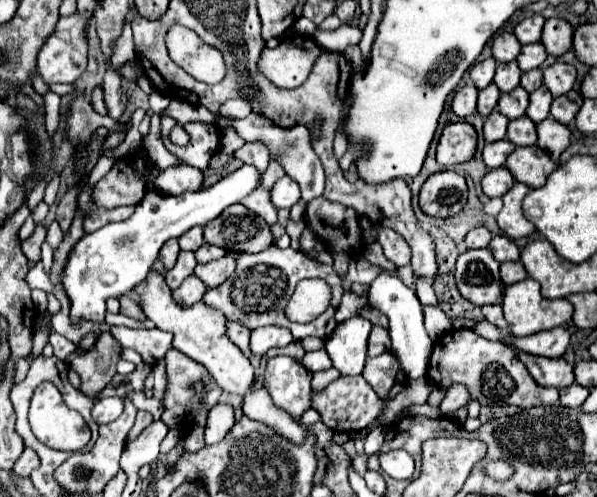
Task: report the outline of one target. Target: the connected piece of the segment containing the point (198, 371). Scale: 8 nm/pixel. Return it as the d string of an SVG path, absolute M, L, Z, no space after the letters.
M169 349L165 355L165 363L167 363L167 391L163 397L165 411L161 419L173 429L183 421L187 405L195 393L193 391L195 385L201 383L209 391L213 379L203 365L189 359L181 351Z

